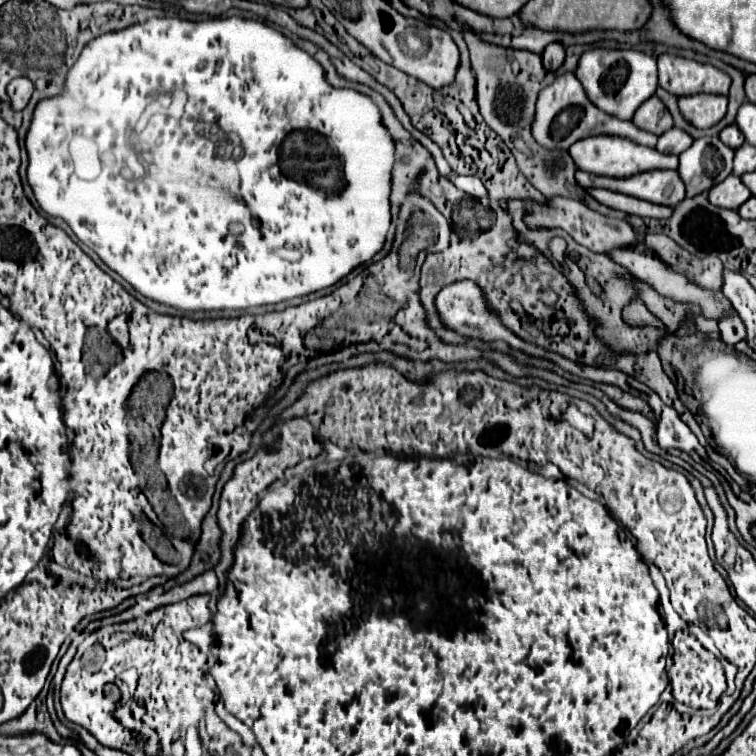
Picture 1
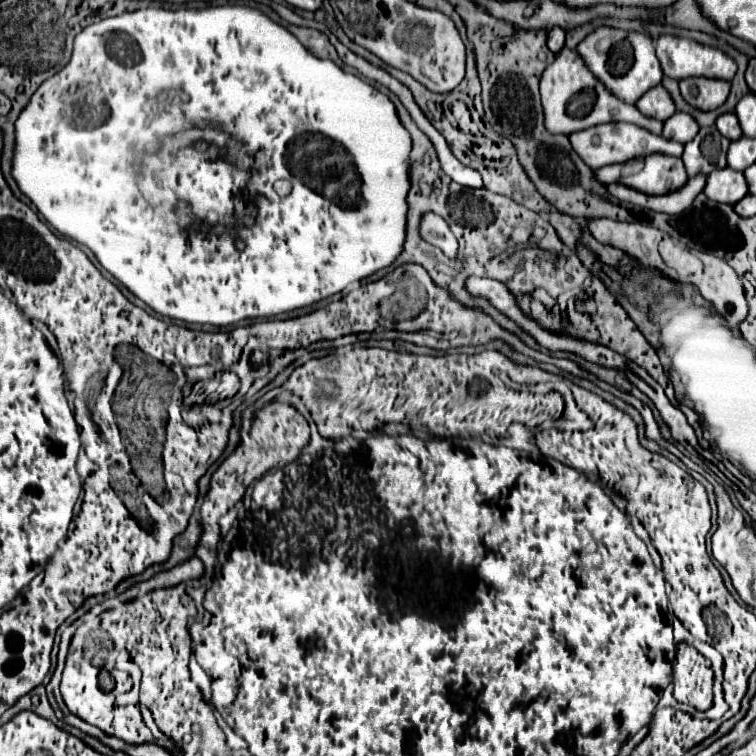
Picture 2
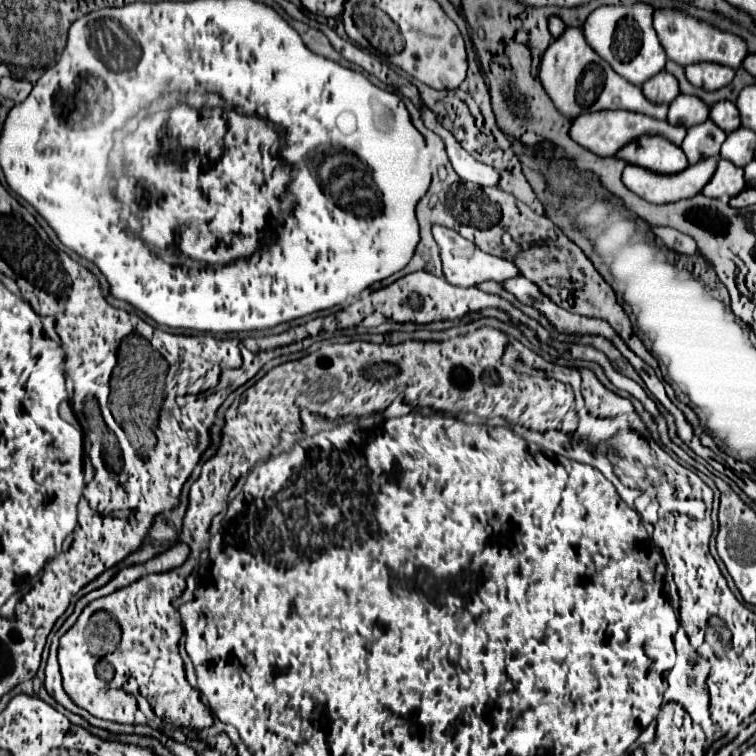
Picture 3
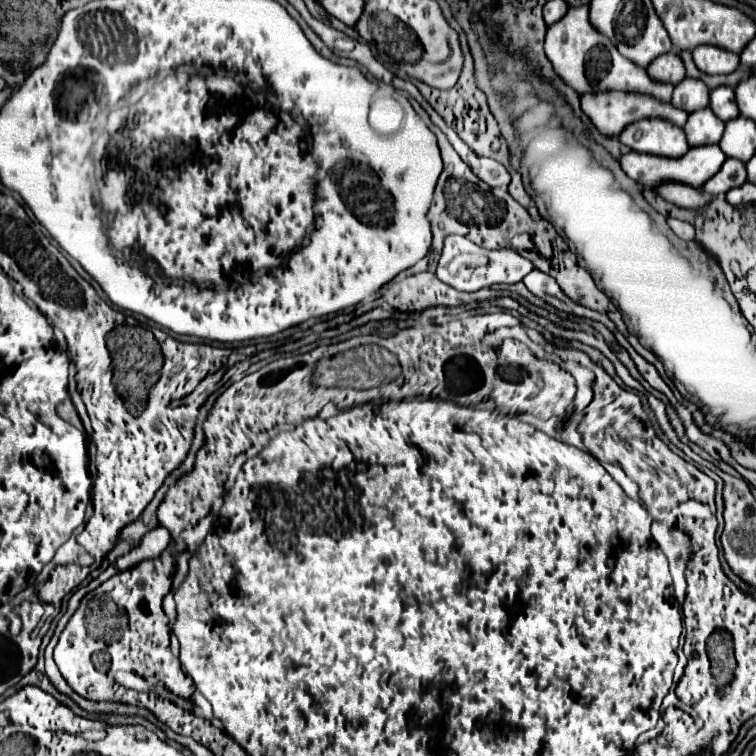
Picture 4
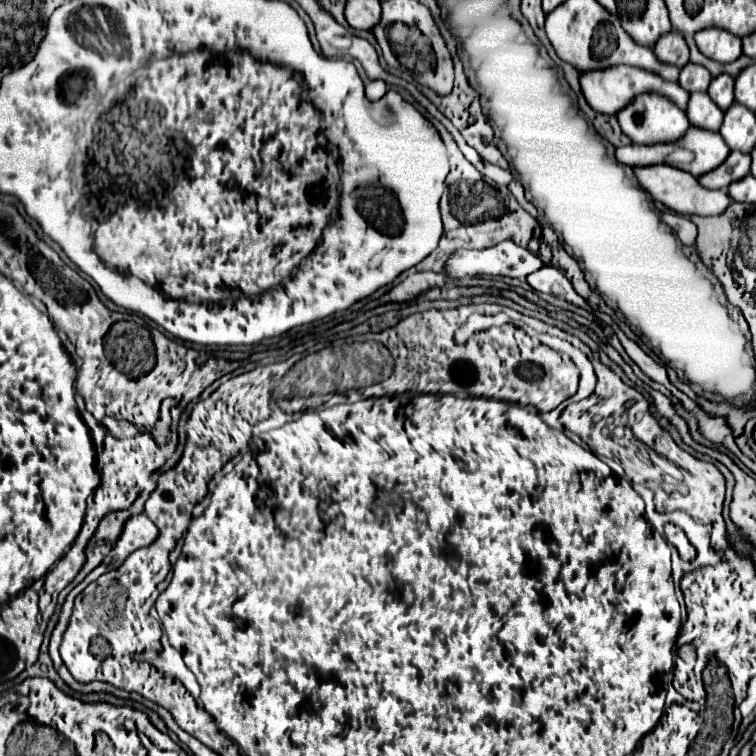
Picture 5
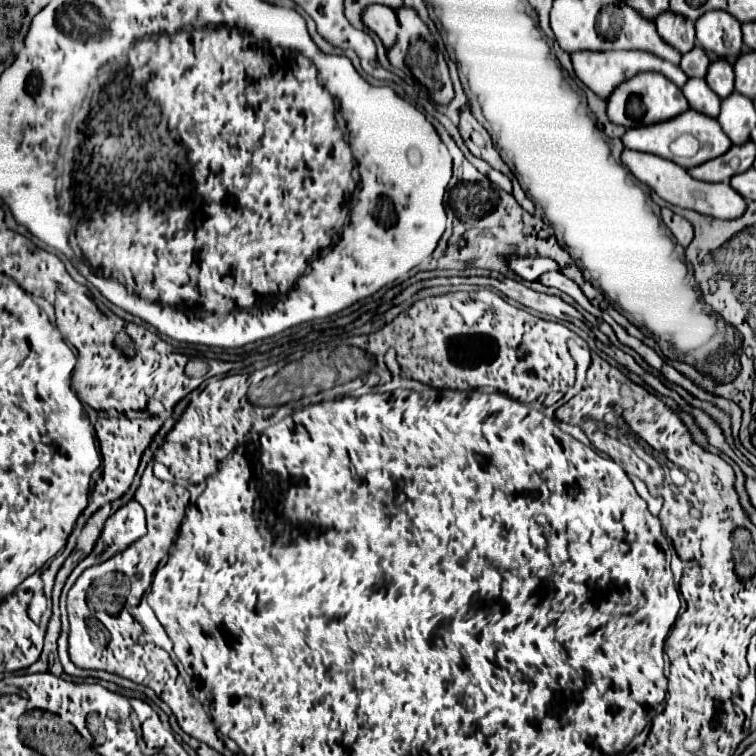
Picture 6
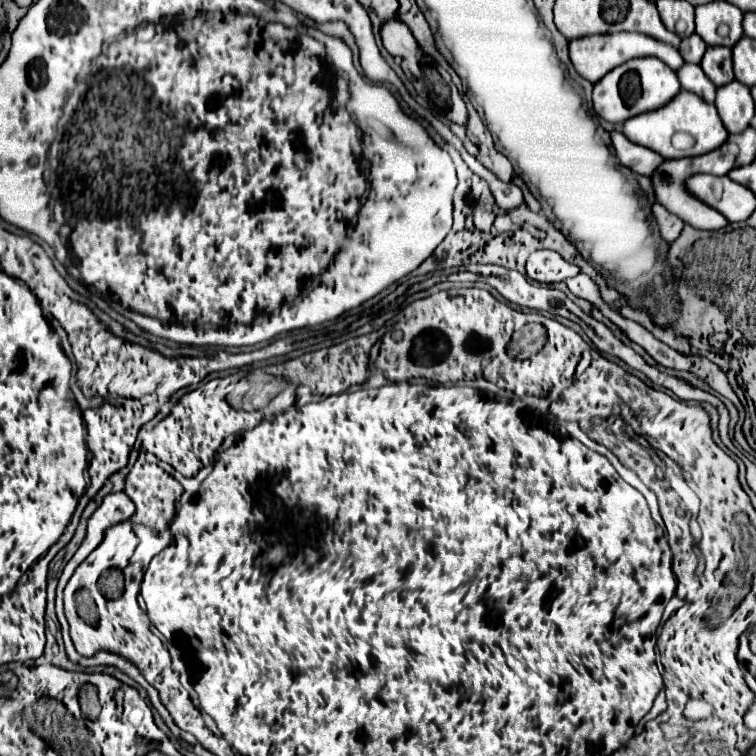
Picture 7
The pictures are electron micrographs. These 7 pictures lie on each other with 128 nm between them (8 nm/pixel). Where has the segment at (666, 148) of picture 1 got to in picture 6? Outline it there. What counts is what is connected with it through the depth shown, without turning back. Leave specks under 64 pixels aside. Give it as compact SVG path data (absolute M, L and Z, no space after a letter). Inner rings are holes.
M696 46L692 52L684 54L682 62L680 62L680 68L684 70L684 74L688 78L704 78L708 72L708 66L710 66L710 60L700 46Z

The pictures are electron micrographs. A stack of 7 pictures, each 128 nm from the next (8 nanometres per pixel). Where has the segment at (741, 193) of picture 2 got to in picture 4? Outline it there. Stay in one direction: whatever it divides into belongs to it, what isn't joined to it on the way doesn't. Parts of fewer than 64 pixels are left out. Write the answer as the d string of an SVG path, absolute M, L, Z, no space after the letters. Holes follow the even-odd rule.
M728 158L722 164L722 168L704 184L702 190L710 196L716 196L716 194L726 194L728 190L744 182L746 182L746 166L736 158Z

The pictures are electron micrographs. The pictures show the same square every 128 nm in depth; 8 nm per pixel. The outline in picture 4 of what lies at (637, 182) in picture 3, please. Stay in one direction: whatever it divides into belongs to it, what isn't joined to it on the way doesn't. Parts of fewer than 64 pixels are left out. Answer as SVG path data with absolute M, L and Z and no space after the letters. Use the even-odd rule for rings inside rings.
M700 146L700 148L690 148L686 156L682 156L680 160L668 160L668 158L660 158L660 156L644 156L644 154L636 154L630 152L626 156L622 156L620 166L626 172L628 178L632 178L634 182L638 182L642 188L658 188L664 182L680 182L686 186L692 186L696 190L702 190L704 182L710 180L718 168L724 164L726 156L724 152L720 152L720 146Z

